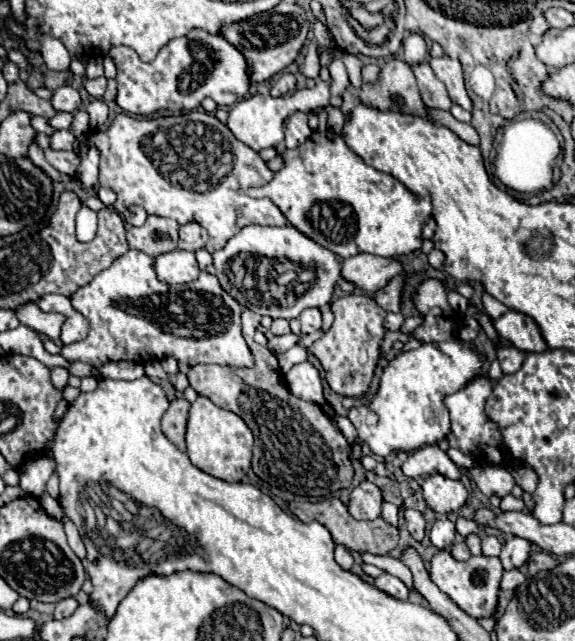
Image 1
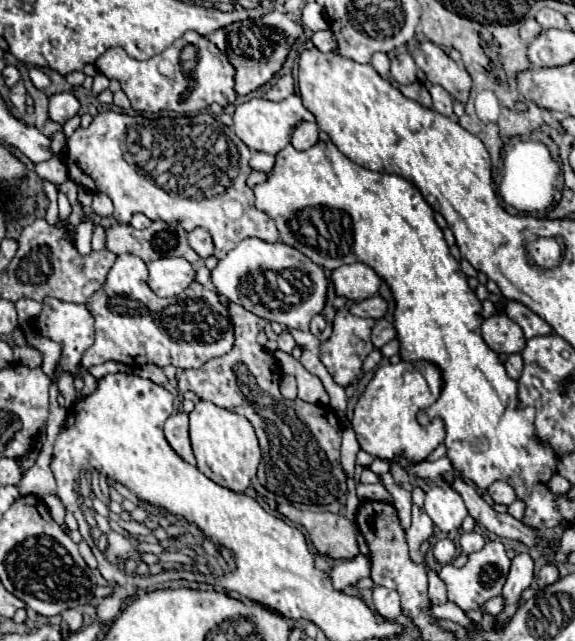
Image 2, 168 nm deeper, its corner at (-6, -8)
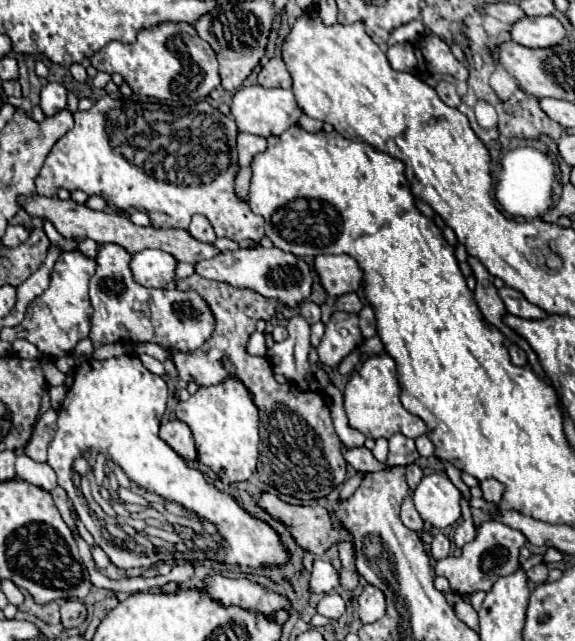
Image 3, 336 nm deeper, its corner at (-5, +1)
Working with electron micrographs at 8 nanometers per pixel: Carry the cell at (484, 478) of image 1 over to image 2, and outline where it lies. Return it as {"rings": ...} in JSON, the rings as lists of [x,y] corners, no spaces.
{"rings":[[[494,482],[494,484],[490,484],[488,494],[492,496],[492,500],[494,500],[496,504],[504,504],[504,506],[508,506],[508,504],[512,504],[512,502],[516,500],[514,490],[512,490],[510,484],[506,484],[506,482]]]}

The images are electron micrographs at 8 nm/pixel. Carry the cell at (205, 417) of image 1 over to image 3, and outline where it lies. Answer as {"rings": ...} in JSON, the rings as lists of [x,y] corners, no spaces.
{"rings":[[[227,379],[213,387],[199,387],[189,401],[179,401],[175,413],[177,419],[189,425],[195,437],[197,461],[203,473],[229,485],[247,481],[253,475],[259,455],[259,411],[237,379]]]}

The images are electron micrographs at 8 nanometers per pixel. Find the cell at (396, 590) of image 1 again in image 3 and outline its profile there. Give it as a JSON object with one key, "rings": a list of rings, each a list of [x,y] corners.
{"rings":[[[367,585],[363,593],[359,595],[359,617],[363,623],[375,623],[385,615],[387,603],[385,603],[385,593],[379,587]]]}

